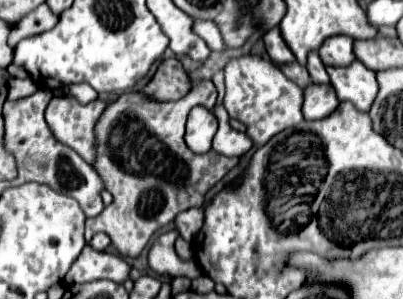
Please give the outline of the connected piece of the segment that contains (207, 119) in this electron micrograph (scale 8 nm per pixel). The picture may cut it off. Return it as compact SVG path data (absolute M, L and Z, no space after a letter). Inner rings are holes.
M194 107L186 121L186 145L194 153L206 153L212 147L212 137L216 135L218 119L206 107Z

